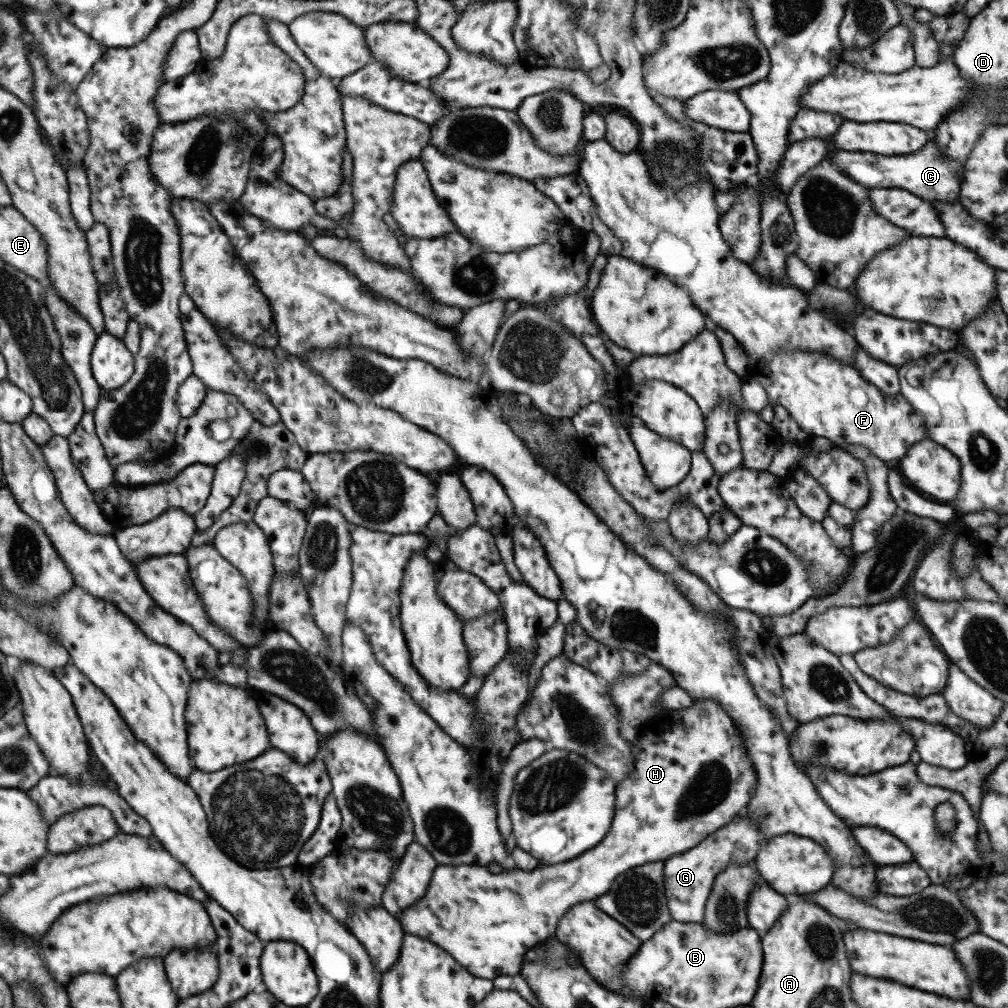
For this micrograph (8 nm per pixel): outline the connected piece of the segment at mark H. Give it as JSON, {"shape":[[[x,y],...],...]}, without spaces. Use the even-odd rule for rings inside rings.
{"shape":[[[693,698],[692,705],[677,710],[677,714],[673,709],[663,713],[674,718],[675,726],[648,722],[640,738],[631,742],[634,768],[615,787],[615,816],[605,838],[595,848],[561,864],[539,864],[531,871],[505,869],[499,874],[491,874],[486,866],[437,865],[425,894],[397,917],[404,934],[436,944],[472,976],[492,981],[500,975],[518,975],[523,954],[535,943],[553,936],[559,919],[573,905],[605,894],[619,874],[634,866],[665,861],[685,853],[731,821],[747,804],[756,783],[740,730],[733,726],[732,719],[718,702],[708,698]]]}

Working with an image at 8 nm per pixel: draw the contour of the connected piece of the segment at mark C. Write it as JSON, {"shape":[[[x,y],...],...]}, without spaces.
{"shape":[[[931,138],[921,150],[897,155],[895,158],[881,158],[875,154],[849,154],[849,152],[837,152],[831,158],[833,162],[837,162],[837,168],[841,168],[845,174],[849,174],[849,178],[853,178],[853,182],[867,188],[903,188],[927,202],[952,203],[958,200],[964,165],[955,165],[947,161]]]}

